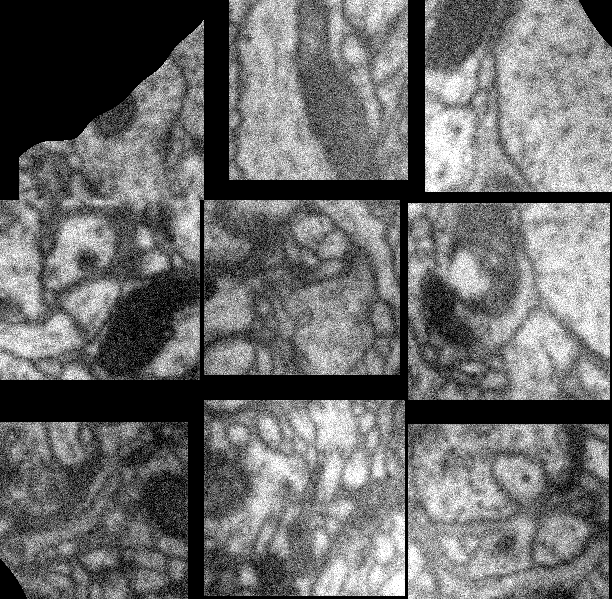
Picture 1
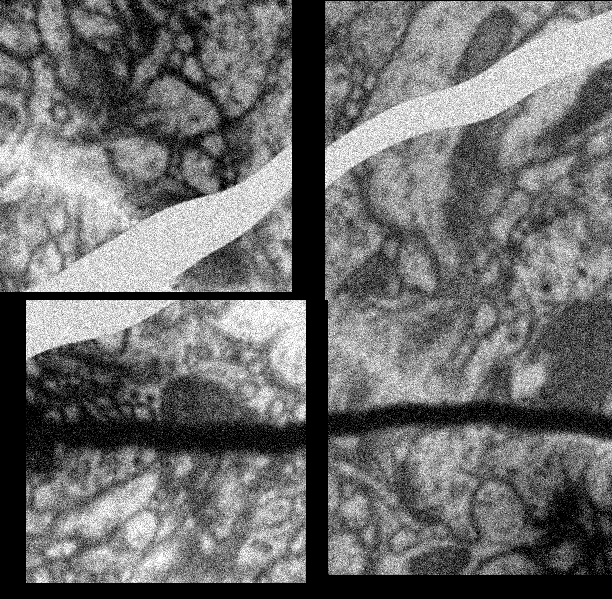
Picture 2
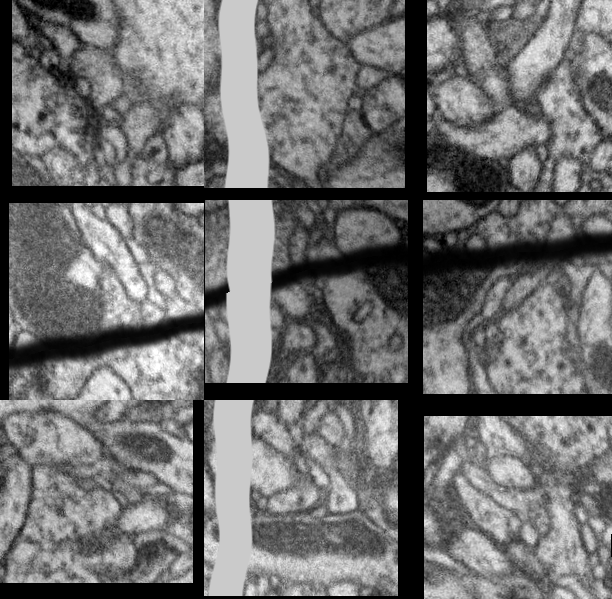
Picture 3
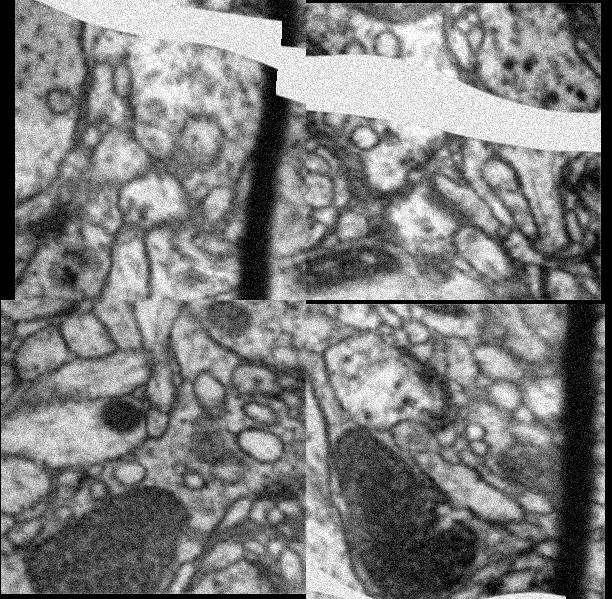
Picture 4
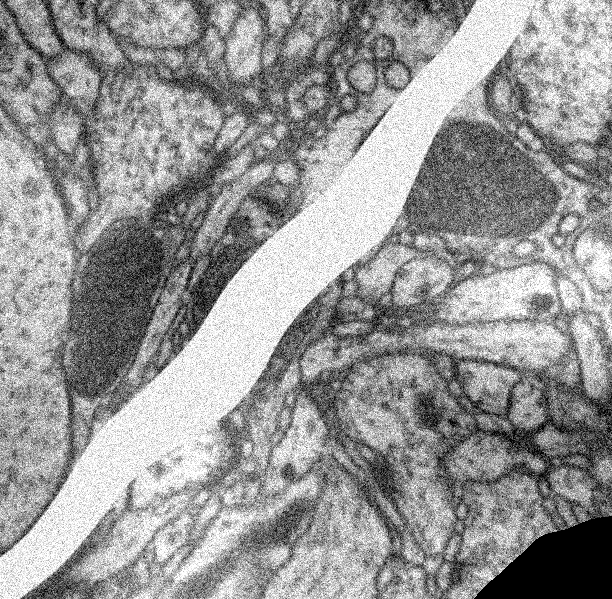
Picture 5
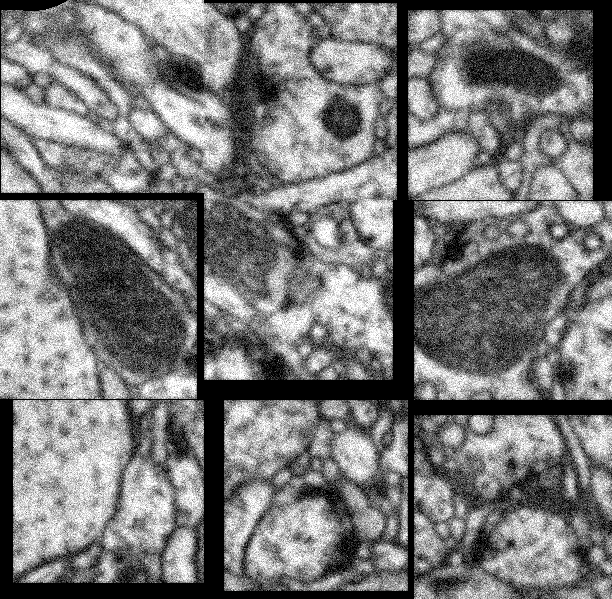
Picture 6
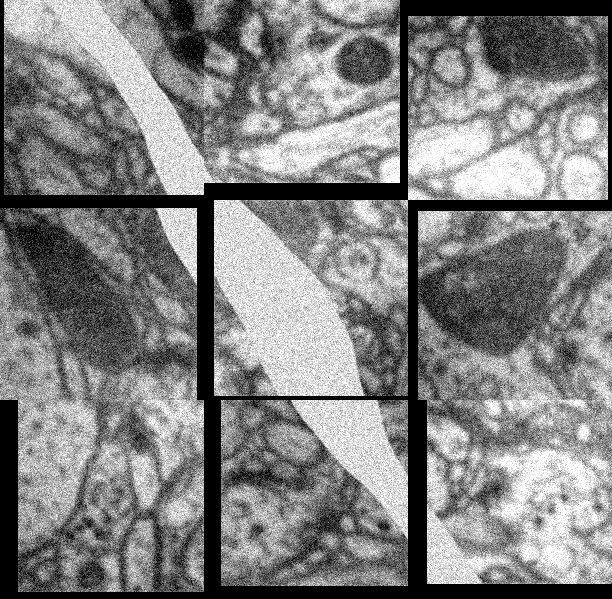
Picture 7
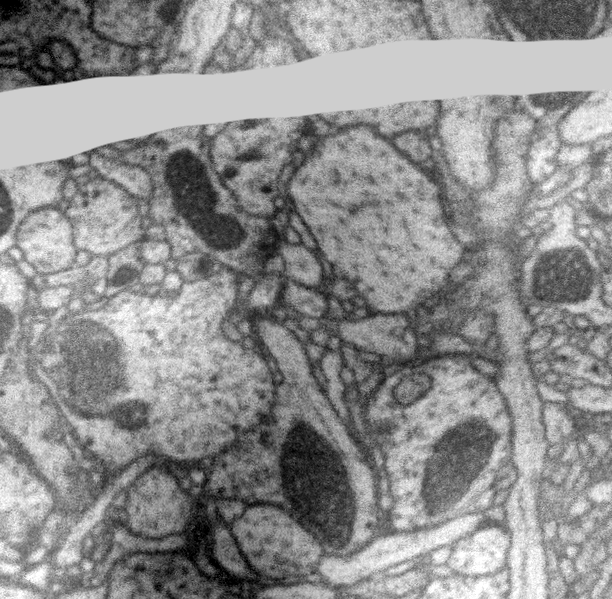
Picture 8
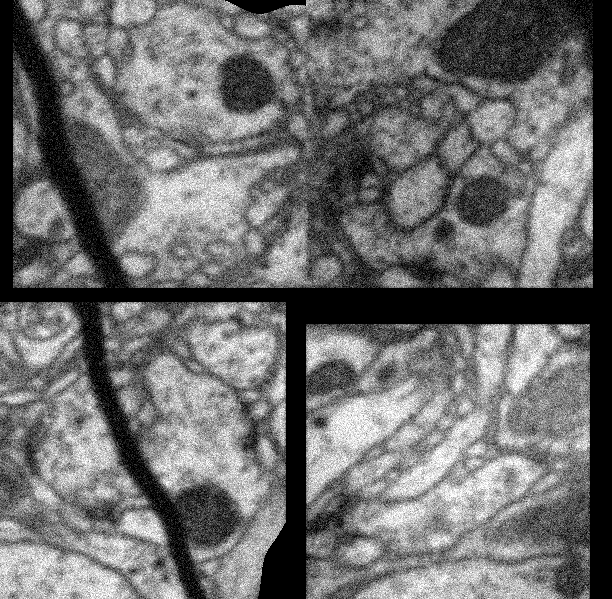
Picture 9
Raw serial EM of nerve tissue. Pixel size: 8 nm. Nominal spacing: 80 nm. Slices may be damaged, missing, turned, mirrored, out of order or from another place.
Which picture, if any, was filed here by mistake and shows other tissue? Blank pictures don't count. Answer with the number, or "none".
8

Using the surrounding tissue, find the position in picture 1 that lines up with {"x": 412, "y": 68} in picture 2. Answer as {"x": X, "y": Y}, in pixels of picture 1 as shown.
{"x": 260, "y": 80}

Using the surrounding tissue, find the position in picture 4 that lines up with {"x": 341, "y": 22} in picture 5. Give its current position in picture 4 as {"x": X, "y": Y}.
{"x": 333, "y": 173}

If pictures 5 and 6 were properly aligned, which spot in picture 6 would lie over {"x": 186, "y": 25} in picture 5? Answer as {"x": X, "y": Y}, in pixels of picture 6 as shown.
{"x": 322, "y": 517}

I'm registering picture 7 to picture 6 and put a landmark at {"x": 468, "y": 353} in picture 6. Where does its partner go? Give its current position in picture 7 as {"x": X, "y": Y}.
{"x": 478, "y": 331}

